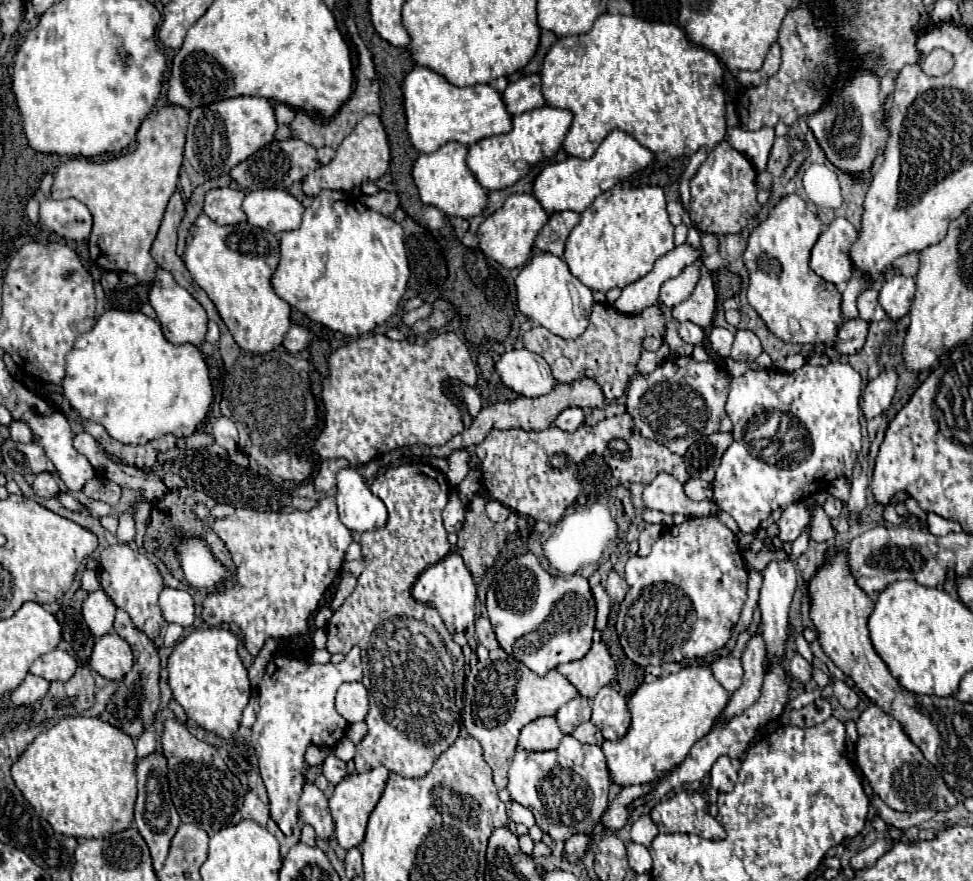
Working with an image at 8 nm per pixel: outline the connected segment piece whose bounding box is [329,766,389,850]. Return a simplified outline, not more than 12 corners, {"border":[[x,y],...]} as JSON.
{"border":[[387,768],[345,776],[329,798],[335,838],[363,842]]}

